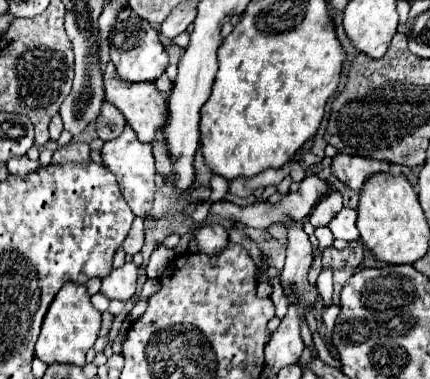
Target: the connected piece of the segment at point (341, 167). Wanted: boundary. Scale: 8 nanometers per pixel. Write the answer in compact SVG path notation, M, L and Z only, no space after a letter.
M336 154L332 158L330 164L332 174L346 184L352 190L360 190L362 182L366 176L374 174L374 172L382 172L382 170L390 170L388 162L380 162L380 160L370 160L370 158L362 158L362 156L348 156L348 154Z

